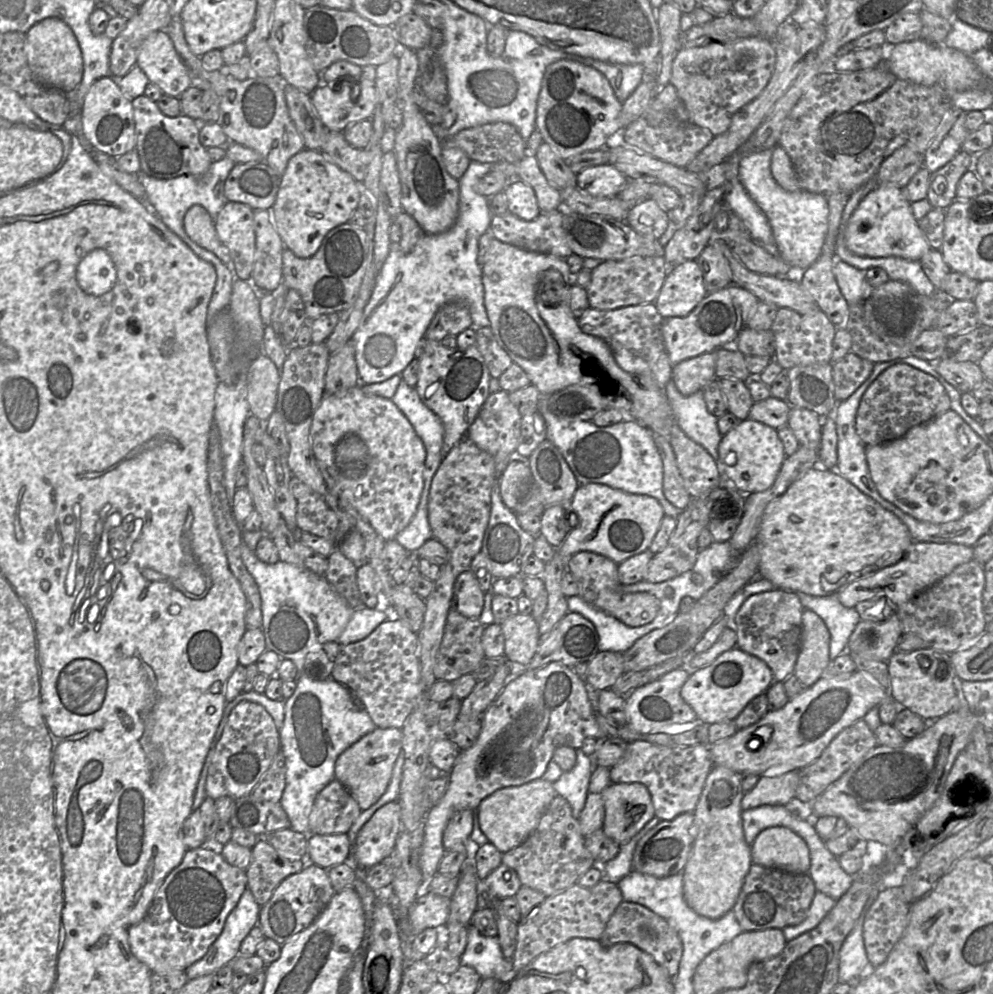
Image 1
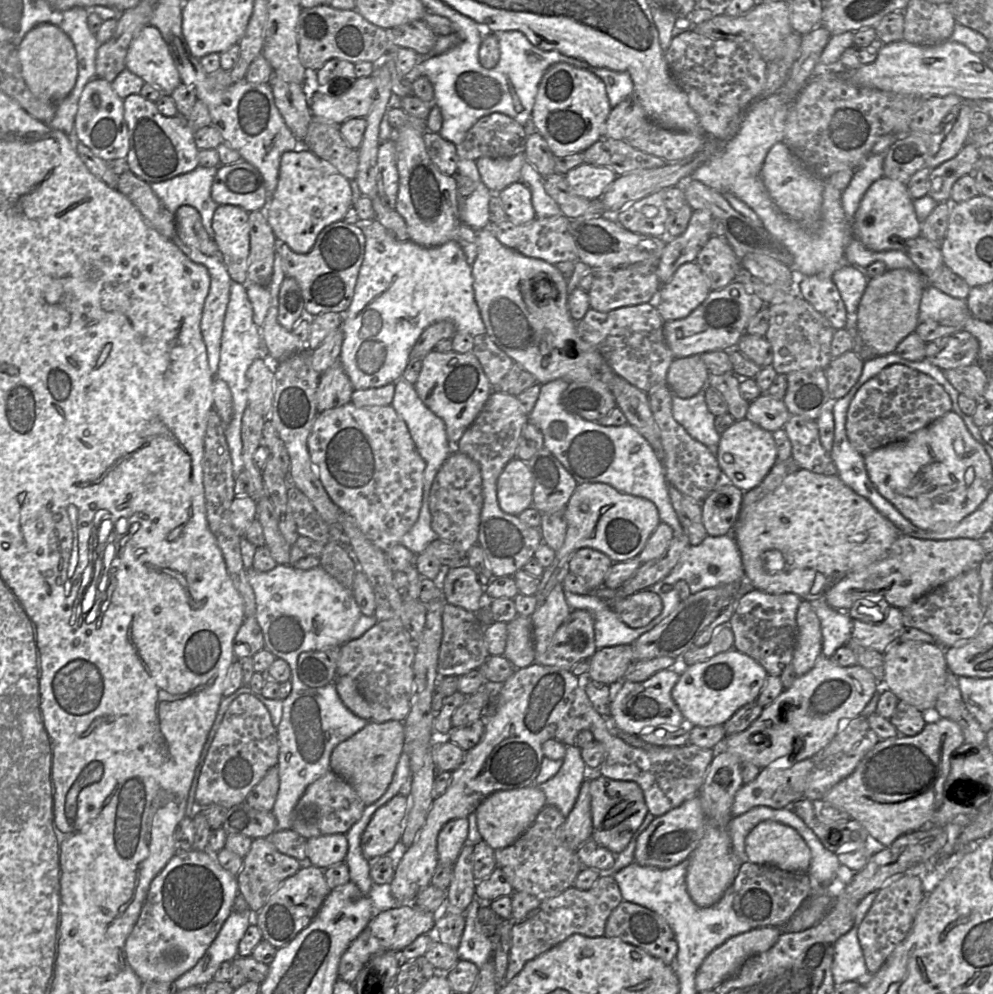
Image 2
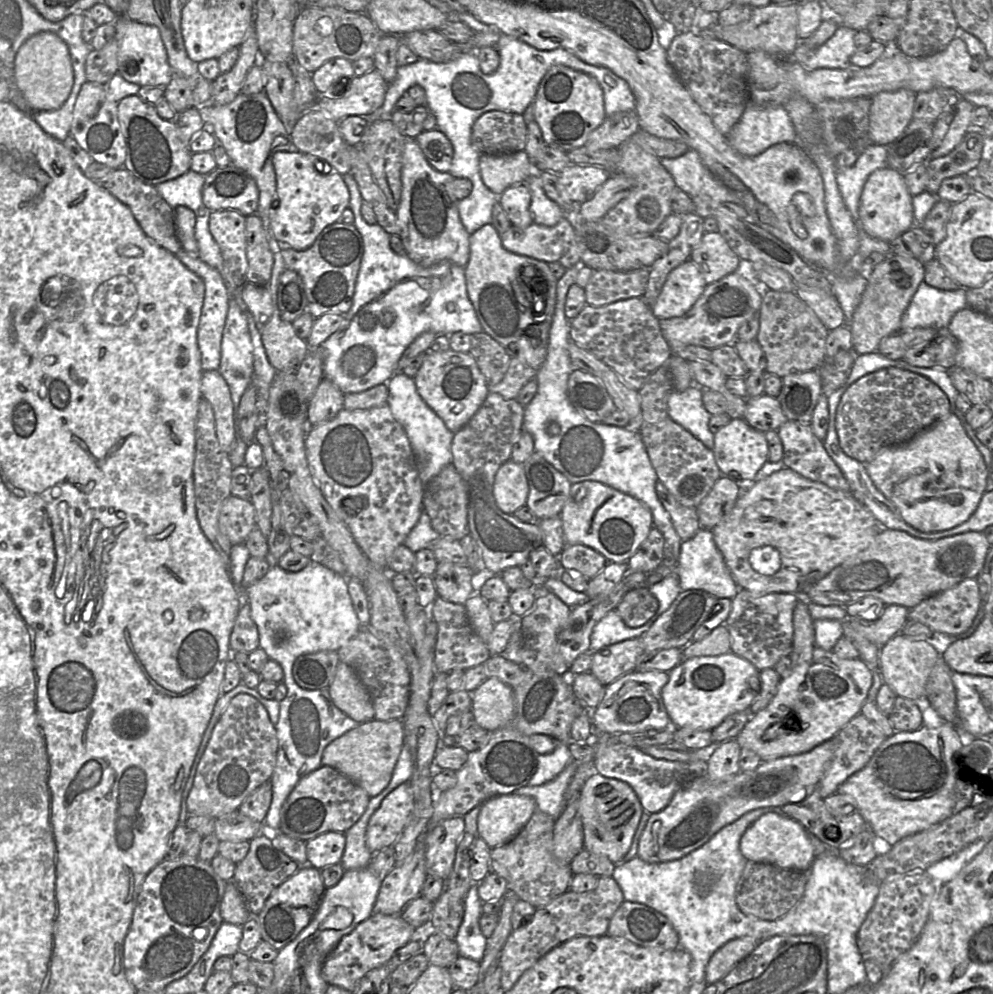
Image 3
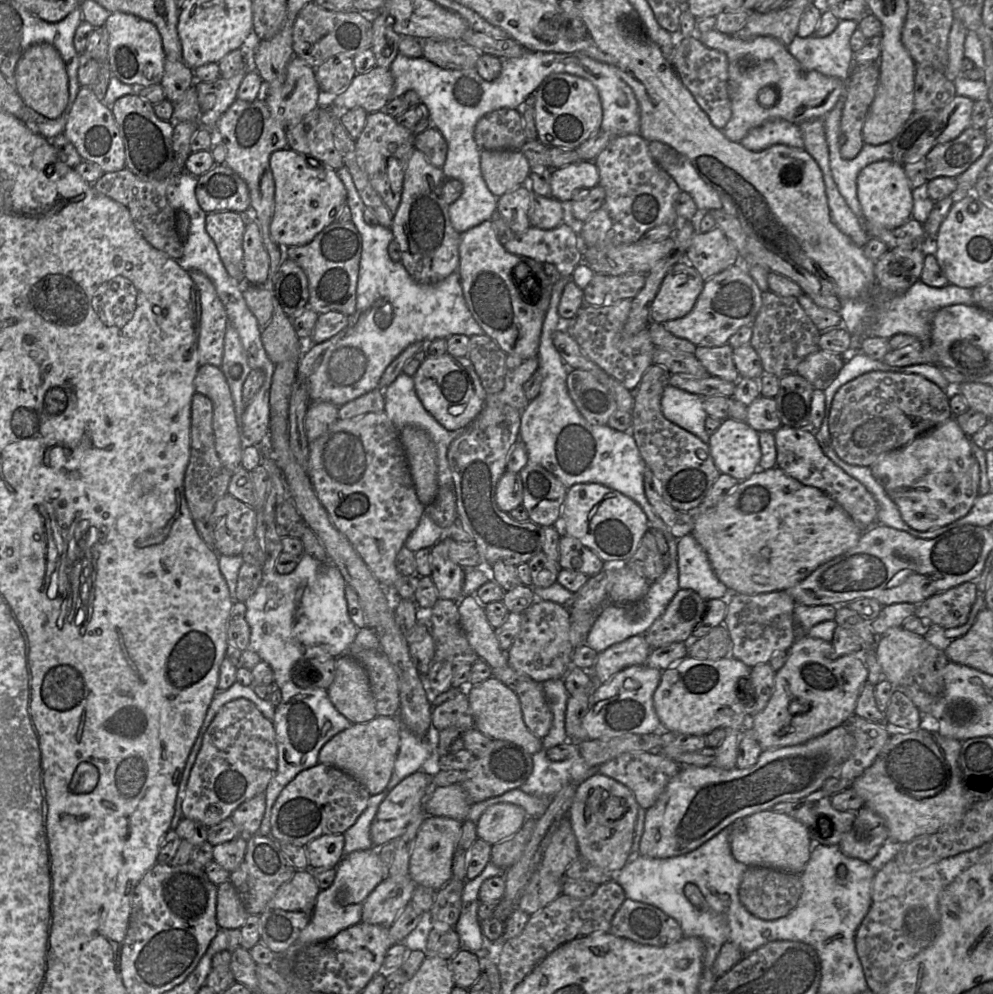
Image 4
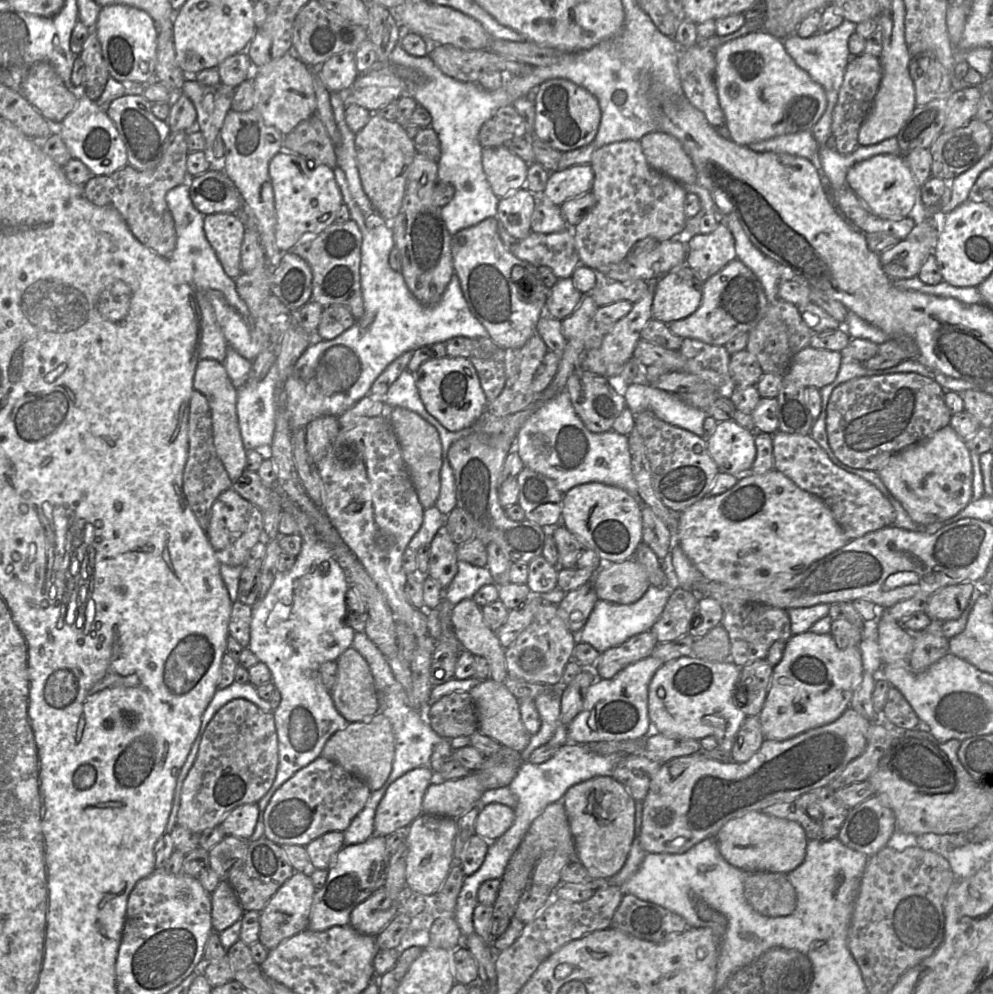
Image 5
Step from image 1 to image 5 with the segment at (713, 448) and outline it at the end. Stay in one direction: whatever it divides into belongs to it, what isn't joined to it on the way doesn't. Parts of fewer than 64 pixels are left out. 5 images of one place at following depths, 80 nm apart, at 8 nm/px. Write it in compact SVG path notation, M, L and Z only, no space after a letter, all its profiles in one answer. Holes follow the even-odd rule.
M635 382L629 385L624 396L625 407L634 415L651 411L661 420L704 438L703 424L708 413L687 404L677 393L656 388L650 383Z

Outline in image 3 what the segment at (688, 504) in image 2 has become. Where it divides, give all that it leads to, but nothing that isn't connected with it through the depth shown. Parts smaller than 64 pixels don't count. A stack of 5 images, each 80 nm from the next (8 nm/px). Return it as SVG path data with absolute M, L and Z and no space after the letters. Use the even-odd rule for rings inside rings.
M658 480L656 493L664 508L669 513L678 536L684 541L691 539L701 527L696 508L681 505L669 490Z

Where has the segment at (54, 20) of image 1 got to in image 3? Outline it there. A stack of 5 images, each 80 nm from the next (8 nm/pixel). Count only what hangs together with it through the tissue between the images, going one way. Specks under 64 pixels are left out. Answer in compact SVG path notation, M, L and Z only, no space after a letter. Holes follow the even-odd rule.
M40 32L31 36L17 52L14 76L18 88L33 112L61 108L68 99L74 83L74 70L67 44L52 32Z

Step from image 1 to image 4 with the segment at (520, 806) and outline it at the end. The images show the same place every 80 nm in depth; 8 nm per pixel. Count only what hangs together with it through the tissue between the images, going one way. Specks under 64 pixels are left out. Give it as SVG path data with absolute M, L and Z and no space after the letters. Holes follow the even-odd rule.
M511 803L490 805L476 823L476 835L495 845L516 834L527 818L525 810Z

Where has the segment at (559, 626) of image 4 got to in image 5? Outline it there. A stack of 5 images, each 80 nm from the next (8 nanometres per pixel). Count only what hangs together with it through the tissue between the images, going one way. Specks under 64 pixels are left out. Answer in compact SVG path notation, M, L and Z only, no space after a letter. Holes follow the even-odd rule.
M544 603L531 623L505 648L507 673L531 683L560 683L564 668L573 659L578 642L577 635L566 627L558 615L557 605Z

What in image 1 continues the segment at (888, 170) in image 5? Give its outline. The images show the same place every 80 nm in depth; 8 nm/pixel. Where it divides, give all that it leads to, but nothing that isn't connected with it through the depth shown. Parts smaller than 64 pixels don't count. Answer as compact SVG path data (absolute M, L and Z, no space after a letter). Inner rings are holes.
M878 185L861 200L848 221L845 242L850 251L861 256L900 256L918 261L931 249L903 189L894 186Z

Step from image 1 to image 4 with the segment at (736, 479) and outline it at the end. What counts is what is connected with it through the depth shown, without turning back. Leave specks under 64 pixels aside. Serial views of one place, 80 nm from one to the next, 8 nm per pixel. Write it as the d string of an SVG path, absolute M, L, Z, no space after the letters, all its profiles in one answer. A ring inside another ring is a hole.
M726 418L710 436L708 446L720 473L732 476L739 482L759 469L759 432L747 422Z

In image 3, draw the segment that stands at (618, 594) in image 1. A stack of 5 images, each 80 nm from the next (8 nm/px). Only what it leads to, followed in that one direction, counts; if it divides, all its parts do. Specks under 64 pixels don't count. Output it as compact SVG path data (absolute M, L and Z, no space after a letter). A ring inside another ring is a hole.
M575 544L566 545L558 557L561 570L575 570L592 579L609 563L608 560L593 548ZM638 587L628 591L615 610L627 626L636 628L648 622L655 615L658 608L659 601L649 592L648 587Z

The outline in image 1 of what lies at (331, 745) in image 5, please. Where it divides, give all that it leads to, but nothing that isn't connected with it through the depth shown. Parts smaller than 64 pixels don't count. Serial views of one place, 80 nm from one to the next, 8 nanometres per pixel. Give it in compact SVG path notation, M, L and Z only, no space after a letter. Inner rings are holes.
M377 727L348 747L336 759L335 778L347 788L361 810L370 808L385 793L402 750L402 738L402 729Z

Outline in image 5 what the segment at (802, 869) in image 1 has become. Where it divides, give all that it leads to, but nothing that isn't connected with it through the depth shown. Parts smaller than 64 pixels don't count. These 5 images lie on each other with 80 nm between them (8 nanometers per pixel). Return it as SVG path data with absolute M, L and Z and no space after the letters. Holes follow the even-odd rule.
M750 811L727 822L715 835L719 851L732 866L744 871L789 873L805 858L808 838L803 827L794 821Z

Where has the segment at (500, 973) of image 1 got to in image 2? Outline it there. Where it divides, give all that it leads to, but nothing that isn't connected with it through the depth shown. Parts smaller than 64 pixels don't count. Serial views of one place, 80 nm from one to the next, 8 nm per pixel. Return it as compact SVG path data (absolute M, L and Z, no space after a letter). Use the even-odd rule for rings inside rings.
M476 896L465 911L465 927L457 948L459 959L473 962L480 969L492 959L493 942L477 930L477 914L480 906L486 902Z

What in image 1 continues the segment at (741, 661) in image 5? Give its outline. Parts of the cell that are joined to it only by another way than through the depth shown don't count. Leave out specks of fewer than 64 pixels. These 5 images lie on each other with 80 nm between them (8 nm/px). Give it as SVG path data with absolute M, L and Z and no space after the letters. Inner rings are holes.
M771 590L748 596L735 614L736 647L764 661L774 681L783 682L794 673L800 648L803 610L795 592Z

